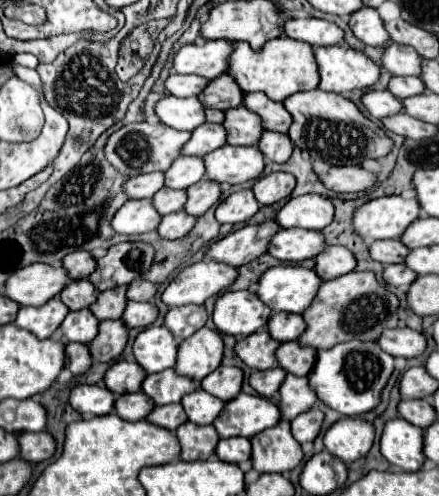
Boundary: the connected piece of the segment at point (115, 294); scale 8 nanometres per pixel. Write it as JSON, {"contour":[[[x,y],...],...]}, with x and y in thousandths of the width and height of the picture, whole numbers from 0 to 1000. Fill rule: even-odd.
{"contour":[[[271,575],[262,583],[244,583],[244,587],[226,591],[221,595],[221,607],[203,619],[207,631],[226,647],[239,647],[239,643],[276,643],[280,623],[289,615],[285,587],[289,587],[289,579],[285,575]]]}

